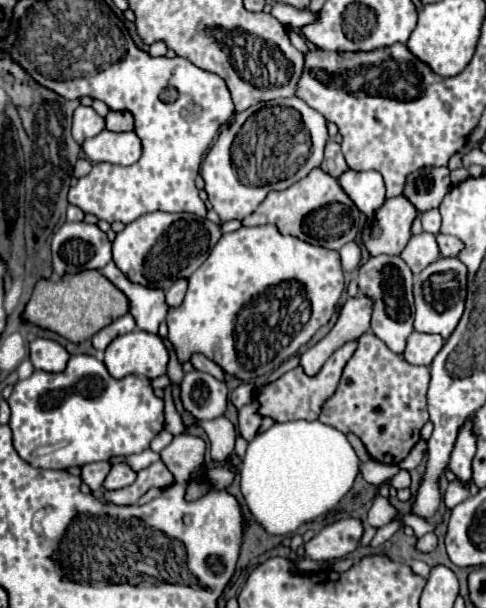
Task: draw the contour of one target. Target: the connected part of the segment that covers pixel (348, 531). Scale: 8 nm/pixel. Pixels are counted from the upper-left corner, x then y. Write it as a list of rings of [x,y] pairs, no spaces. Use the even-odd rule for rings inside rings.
[[[341,519],[323,527],[311,541],[305,543],[305,555],[313,561],[333,561],[355,551],[363,535],[359,519]]]

